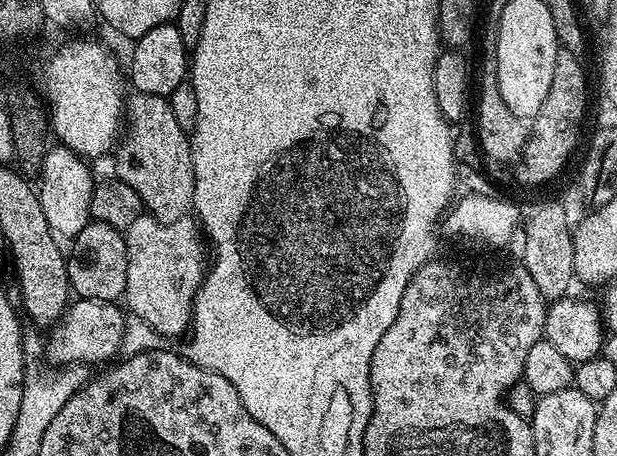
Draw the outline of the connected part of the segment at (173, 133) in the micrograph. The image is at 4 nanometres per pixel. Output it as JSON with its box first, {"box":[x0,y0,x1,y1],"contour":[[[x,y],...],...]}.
{"box":[113,93,195,224],"contour":[[[132,93],[125,102],[125,125],[113,151],[114,177],[121,179],[161,224],[188,217],[193,210],[195,173],[188,131],[177,124],[170,101],[162,94]]]}

